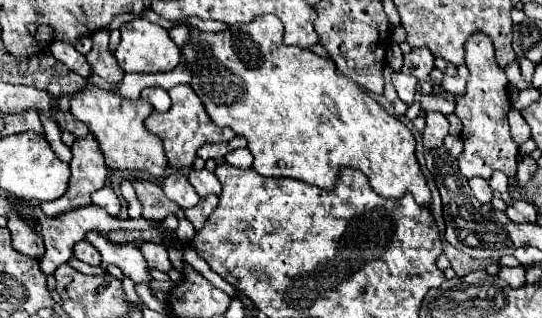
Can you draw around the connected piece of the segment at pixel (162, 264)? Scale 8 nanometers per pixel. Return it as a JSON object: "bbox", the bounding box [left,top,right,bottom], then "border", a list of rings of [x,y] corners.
{"bbox":[139,242,171,272],"border":[[[141,242],[139,250],[143,252],[149,268],[157,268],[167,272],[171,268],[169,256],[167,256],[167,248],[163,248],[163,244],[151,244],[151,242]]]}

